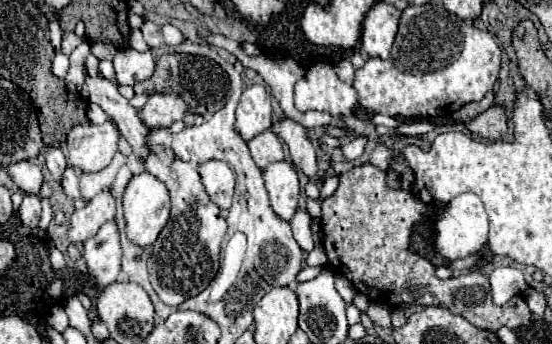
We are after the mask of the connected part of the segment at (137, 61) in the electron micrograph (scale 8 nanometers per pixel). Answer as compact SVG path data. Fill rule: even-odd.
M126 47L126 49L118 49L114 57L118 85L134 85L138 81L150 79L154 73L154 67L156 67L156 61L150 49L146 53L140 53L132 47Z

